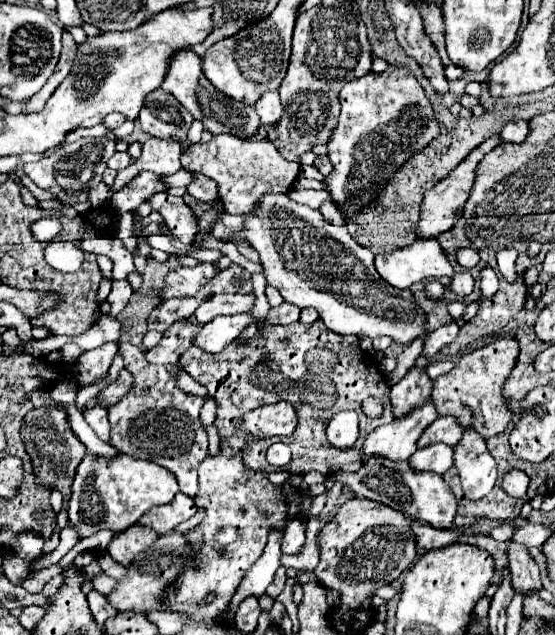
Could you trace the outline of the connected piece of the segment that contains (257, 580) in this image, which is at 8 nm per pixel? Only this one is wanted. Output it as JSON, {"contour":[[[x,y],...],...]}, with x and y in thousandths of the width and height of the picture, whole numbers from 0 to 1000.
{"contour":[[[488,835],[485,854],[477,860],[477,872],[463,882],[459,891],[452,891],[449,904],[438,910],[438,917],[427,926],[427,935],[413,948],[413,964],[423,964],[431,951],[459,935],[474,935],[477,926],[492,917],[495,898],[506,891],[506,854],[510,854],[514,835]]]}

